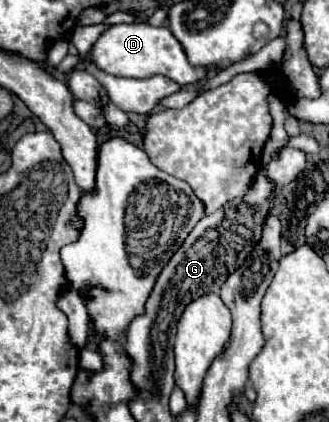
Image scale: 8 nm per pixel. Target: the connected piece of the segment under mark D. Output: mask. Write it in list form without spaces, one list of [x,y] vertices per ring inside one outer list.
[[[133,22],[133,24],[115,24],[109,30],[105,30],[97,42],[91,48],[91,62],[111,74],[111,76],[123,76],[123,78],[149,78],[153,74],[163,74],[177,84],[189,86],[207,76],[207,68],[193,68],[181,48],[181,44],[175,40],[171,30],[167,26],[149,26],[147,22]]]

